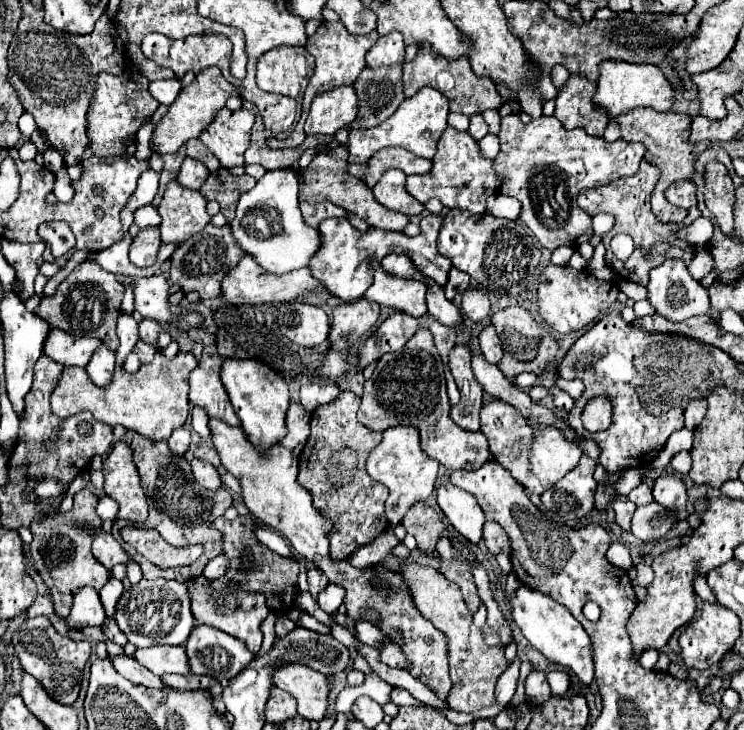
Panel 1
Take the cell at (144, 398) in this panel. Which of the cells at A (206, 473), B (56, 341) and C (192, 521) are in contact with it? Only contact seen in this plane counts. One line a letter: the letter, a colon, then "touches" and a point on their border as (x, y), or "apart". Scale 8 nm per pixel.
A: apart
B: touches (75, 365)
C: touches (158, 441)

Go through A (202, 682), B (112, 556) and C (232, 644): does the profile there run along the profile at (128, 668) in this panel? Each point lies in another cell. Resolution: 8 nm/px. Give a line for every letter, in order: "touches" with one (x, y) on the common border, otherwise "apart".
A: touches (166, 682)
B: apart
C: apart

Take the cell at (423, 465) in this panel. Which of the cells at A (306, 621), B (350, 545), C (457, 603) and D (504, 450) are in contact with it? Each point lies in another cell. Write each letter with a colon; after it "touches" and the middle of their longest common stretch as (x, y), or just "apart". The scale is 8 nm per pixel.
A: apart
B: touches (379, 482)
C: apart
D: apart

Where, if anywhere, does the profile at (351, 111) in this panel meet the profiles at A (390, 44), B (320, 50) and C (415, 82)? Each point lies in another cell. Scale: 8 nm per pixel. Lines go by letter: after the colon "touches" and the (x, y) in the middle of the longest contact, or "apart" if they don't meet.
A: apart
B: touches (334, 88)
C: apart

